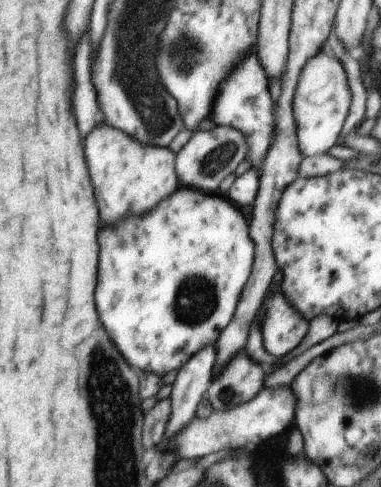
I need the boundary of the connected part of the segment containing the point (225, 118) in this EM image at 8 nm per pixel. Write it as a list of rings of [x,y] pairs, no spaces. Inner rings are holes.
[[[258,54],[250,56],[238,72],[233,72],[230,80],[222,84],[222,96],[218,96],[218,108],[214,108],[210,120],[216,125],[231,126],[241,130],[249,140],[250,150],[246,159],[251,161],[252,167],[263,168],[264,160],[273,144],[274,134],[274,102],[268,90],[268,74],[260,64]]]

